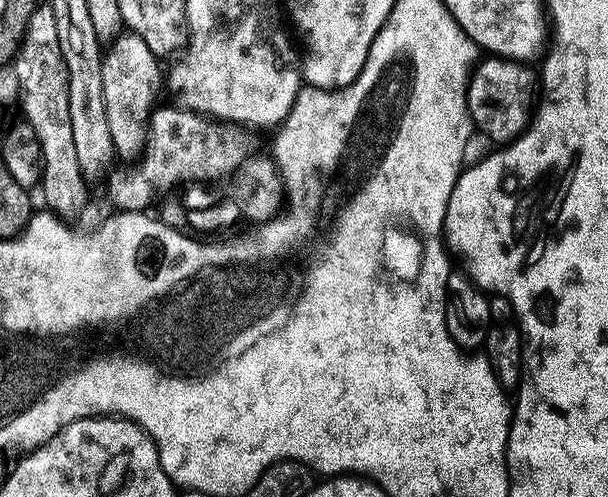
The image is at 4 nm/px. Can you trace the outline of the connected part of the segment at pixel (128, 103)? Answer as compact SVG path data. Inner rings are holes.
M131 32L121 33L102 54L102 100L106 108L106 124L110 124L110 140L114 140L116 158L135 163L148 143L148 120L157 105L156 93L162 90L161 63L146 48L146 40Z

